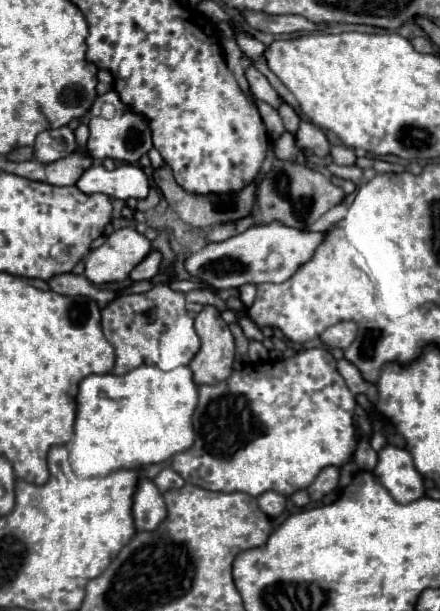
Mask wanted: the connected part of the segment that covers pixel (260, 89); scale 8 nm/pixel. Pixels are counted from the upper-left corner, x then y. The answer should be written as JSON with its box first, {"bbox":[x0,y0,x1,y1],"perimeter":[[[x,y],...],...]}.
{"bbox":[246,66,280,108],"perimeter":[[[248,66],[248,68],[246,68],[246,78],[248,78],[248,82],[250,82],[252,94],[254,94],[258,100],[264,100],[264,102],[268,102],[270,106],[278,108],[280,98],[278,98],[278,94],[276,94],[276,90],[270,86],[270,82],[268,82],[268,78],[266,78],[264,74],[260,74],[254,66]]]}

